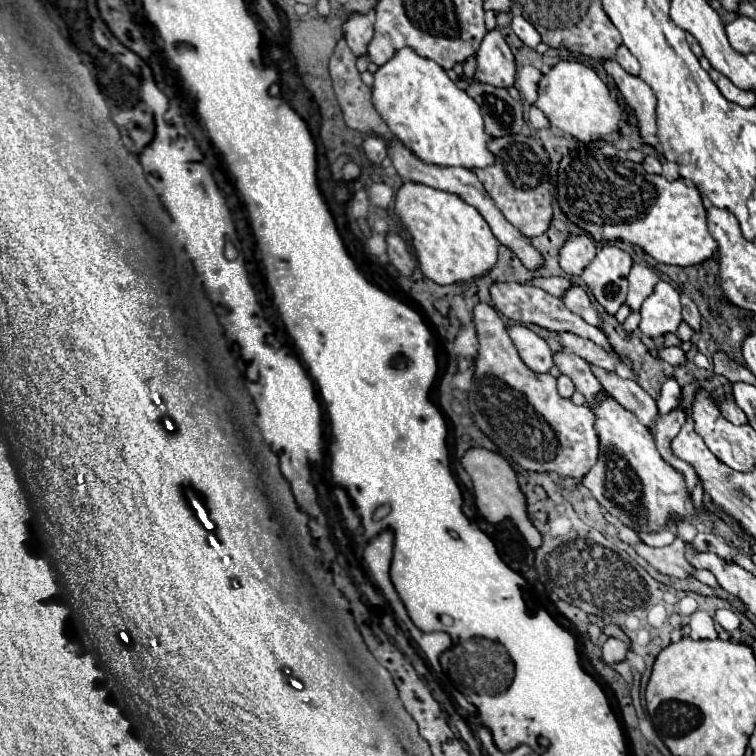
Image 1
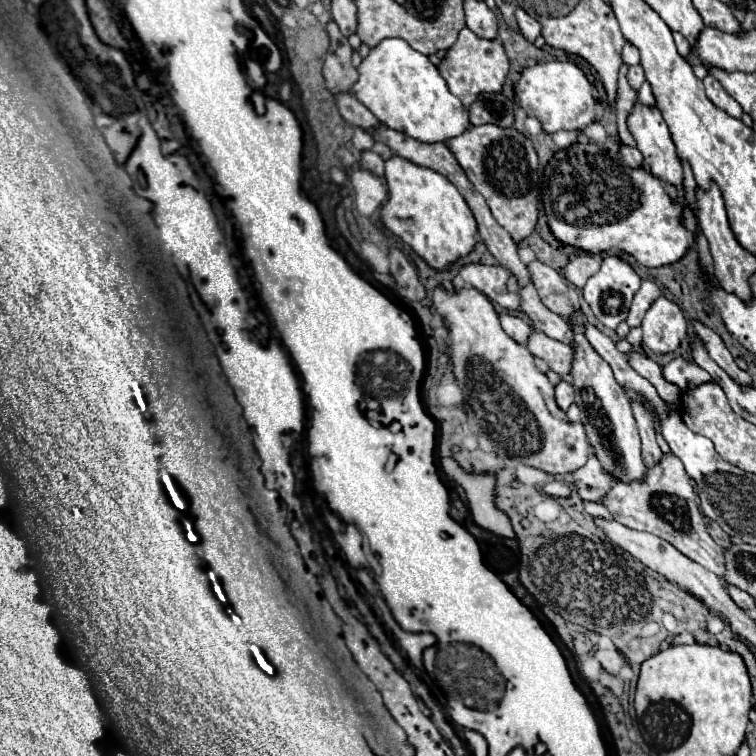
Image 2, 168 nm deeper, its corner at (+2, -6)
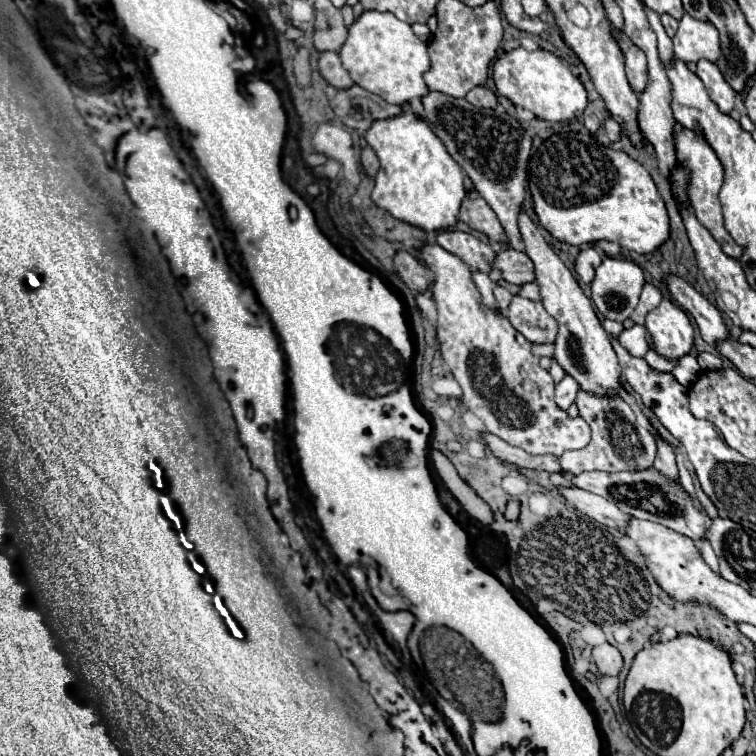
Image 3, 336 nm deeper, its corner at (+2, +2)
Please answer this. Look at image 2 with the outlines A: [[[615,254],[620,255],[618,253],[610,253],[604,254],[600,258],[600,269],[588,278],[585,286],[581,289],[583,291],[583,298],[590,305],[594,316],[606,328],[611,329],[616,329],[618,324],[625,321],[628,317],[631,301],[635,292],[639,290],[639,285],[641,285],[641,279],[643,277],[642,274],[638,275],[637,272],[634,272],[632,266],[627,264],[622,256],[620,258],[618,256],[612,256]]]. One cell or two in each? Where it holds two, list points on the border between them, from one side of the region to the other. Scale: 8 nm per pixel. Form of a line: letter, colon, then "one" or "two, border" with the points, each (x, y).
A: one

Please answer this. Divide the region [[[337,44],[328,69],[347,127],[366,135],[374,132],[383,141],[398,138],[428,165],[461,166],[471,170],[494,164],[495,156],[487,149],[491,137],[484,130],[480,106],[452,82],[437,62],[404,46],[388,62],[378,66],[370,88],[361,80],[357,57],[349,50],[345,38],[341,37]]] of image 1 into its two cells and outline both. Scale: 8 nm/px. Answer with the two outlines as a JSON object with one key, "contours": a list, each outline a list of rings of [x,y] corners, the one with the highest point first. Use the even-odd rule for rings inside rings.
{"contours":[[[[341,37],[337,44],[334,53],[330,56],[328,69],[332,77],[331,84],[333,85],[333,93],[335,93],[335,98],[337,98],[337,104],[342,109],[345,124],[347,124],[347,127],[366,135],[374,132],[383,141],[392,140],[395,136],[391,133],[386,122],[376,113],[376,109],[372,103],[371,88],[360,78],[361,73],[356,66],[356,55],[352,53],[352,50],[349,50],[345,38]]],[[[404,46],[388,62],[378,66],[373,78],[372,103],[376,113],[386,122],[395,138],[412,150],[421,161],[427,162],[428,165],[461,166],[467,170],[483,169],[494,164],[495,156],[487,149],[491,137],[484,130],[480,106],[477,106],[467,92],[452,82],[447,71],[437,62]]]]}

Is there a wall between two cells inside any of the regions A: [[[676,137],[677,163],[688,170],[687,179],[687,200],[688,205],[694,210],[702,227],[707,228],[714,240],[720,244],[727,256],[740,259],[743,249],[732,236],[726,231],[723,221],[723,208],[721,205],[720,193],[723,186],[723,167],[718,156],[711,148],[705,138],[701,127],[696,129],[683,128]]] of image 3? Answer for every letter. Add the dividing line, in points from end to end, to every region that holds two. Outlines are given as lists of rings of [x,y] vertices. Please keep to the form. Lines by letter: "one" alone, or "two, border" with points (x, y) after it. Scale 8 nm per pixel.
A: one

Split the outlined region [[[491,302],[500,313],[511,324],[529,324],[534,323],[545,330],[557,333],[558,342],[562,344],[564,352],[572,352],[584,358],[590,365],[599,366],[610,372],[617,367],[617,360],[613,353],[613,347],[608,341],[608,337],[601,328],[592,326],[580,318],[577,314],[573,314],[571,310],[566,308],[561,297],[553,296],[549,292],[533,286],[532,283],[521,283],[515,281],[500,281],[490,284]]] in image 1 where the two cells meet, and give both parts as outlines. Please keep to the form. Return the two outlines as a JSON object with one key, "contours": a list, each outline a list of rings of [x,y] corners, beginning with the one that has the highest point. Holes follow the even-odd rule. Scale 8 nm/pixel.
{"contours":[[[[500,281],[491,283],[489,288],[494,309],[496,309],[507,322],[525,325],[534,323],[554,333],[567,331],[581,338],[587,338],[588,341],[594,342],[594,344],[604,348],[608,353],[613,353],[613,347],[610,345],[605,332],[601,330],[601,328],[588,324],[588,322],[585,322],[584,319],[580,318],[577,314],[573,314],[571,310],[566,308],[561,297],[553,296],[553,294],[542,290],[542,288],[533,286],[532,283]]],[[[567,331],[558,332],[558,342],[562,344],[564,352],[572,352],[584,358],[590,365],[599,366],[610,372],[617,367],[617,360],[614,353],[608,353],[604,348],[597,346],[587,338],[581,338]]]]}

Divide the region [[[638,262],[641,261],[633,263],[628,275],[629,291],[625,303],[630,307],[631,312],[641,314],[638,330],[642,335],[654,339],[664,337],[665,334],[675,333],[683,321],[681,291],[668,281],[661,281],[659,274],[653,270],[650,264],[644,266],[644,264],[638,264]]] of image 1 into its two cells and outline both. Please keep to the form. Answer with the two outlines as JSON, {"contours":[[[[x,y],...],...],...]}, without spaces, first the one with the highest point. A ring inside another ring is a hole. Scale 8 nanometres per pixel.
{"contours":[[[[635,261],[631,266],[631,270],[628,275],[629,291],[626,299],[628,307],[631,312],[639,312],[642,307],[642,303],[649,294],[652,294],[656,283],[661,281],[659,274],[653,270],[652,266],[644,266],[644,264],[638,264],[641,261]]],[[[658,281],[652,294],[642,303],[638,330],[654,339],[675,333],[683,321],[682,310],[681,291],[668,281]]]]}

